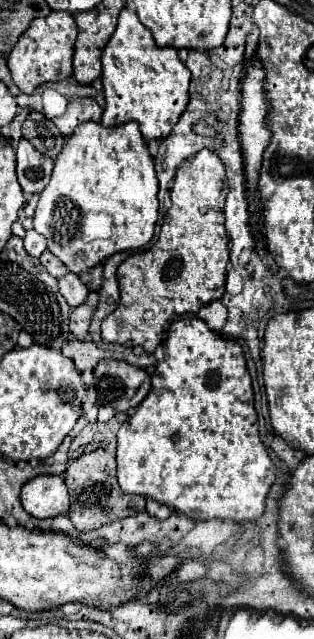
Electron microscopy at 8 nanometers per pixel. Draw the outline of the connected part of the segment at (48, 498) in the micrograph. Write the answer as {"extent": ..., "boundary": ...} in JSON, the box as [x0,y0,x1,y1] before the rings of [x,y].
{"extent":[22,475,70,519],"boundary":[[[36,475],[22,487],[22,505],[36,519],[64,515],[70,507],[70,497],[64,479],[58,475]]]}

